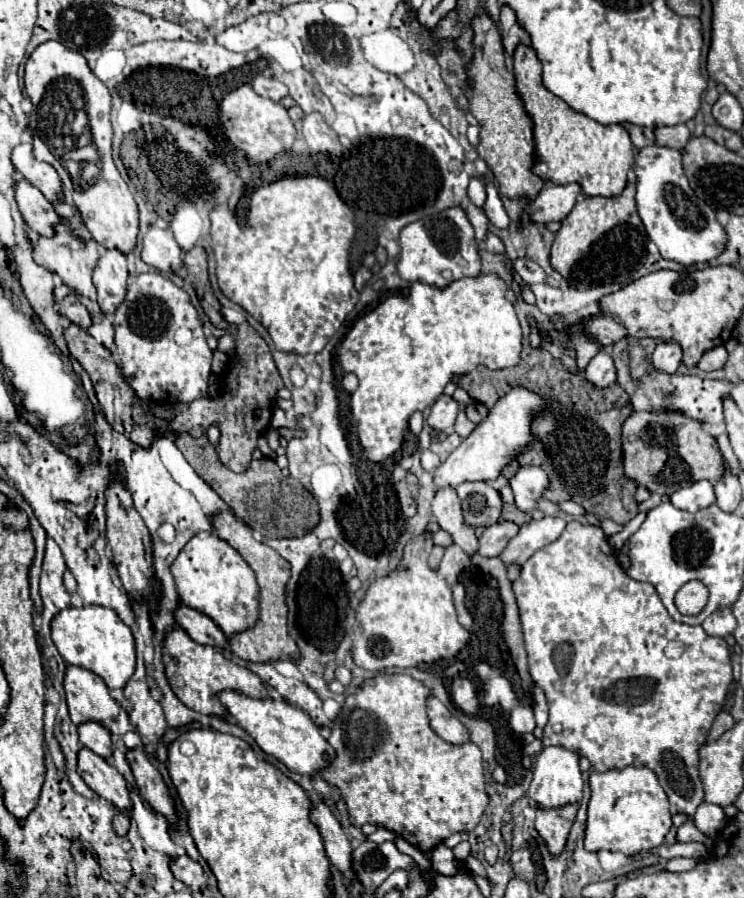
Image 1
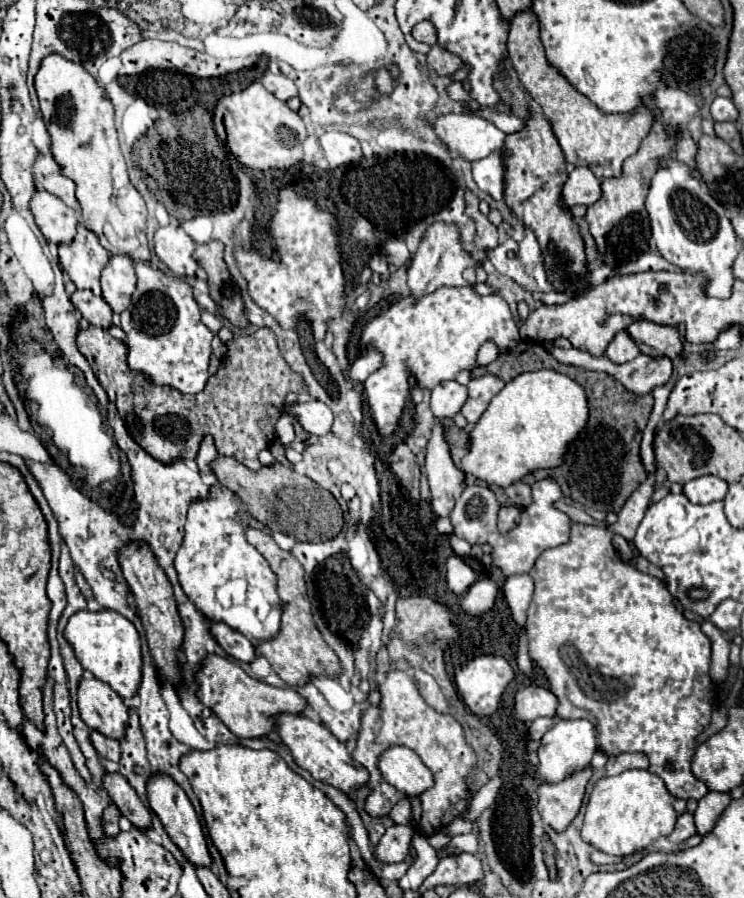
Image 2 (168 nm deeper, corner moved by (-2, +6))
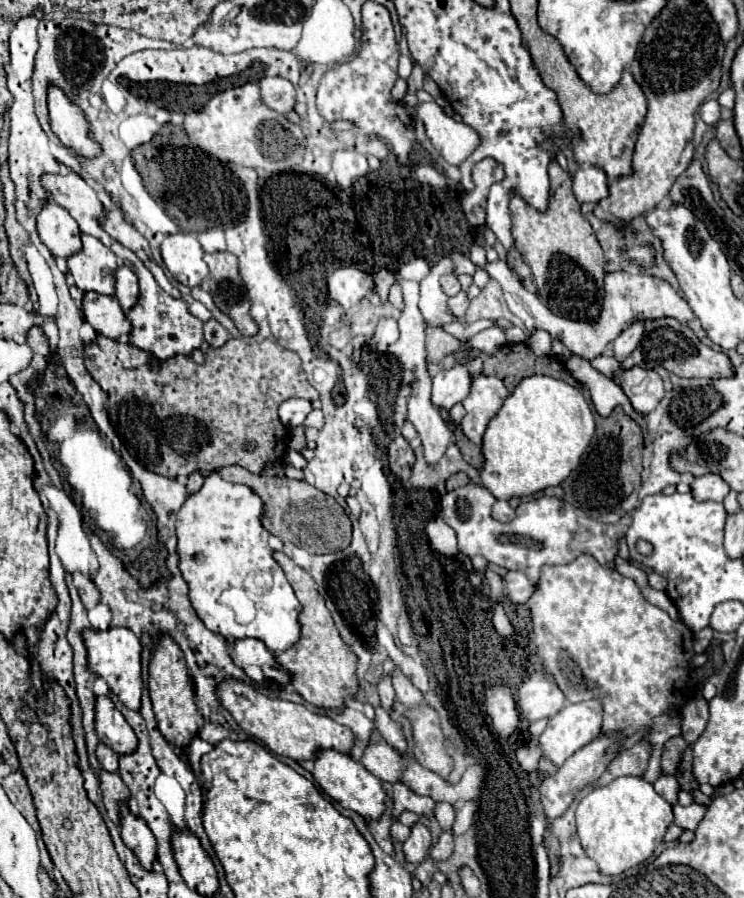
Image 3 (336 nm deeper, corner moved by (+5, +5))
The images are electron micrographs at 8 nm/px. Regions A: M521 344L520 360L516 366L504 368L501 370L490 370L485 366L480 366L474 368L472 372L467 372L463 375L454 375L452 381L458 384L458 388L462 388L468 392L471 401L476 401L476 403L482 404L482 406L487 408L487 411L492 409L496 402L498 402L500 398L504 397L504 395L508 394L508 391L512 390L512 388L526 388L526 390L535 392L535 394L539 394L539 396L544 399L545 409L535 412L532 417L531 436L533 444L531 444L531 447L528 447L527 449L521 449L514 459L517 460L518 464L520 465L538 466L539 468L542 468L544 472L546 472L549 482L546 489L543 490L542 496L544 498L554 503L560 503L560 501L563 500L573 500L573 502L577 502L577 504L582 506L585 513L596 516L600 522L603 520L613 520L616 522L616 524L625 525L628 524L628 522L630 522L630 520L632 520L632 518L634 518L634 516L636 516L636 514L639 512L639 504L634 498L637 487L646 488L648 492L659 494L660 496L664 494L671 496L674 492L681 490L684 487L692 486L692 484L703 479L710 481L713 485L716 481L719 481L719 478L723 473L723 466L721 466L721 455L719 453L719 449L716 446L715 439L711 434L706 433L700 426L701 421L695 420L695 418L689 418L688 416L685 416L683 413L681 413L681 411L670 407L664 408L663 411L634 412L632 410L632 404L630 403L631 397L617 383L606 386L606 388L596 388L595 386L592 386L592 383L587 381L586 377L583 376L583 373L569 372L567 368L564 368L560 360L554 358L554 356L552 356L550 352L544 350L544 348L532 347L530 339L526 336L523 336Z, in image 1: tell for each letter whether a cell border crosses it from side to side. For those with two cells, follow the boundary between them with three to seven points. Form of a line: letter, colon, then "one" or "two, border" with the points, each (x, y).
A: two, border (633, 411), (620, 426), (621, 468), (623, 475), (637, 486)

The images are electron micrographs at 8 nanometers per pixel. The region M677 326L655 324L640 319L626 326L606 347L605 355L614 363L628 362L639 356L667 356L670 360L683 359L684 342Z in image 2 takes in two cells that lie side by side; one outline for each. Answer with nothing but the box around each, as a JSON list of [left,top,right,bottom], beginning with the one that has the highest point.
[[626,319,684,360],[605,331,640,363]]

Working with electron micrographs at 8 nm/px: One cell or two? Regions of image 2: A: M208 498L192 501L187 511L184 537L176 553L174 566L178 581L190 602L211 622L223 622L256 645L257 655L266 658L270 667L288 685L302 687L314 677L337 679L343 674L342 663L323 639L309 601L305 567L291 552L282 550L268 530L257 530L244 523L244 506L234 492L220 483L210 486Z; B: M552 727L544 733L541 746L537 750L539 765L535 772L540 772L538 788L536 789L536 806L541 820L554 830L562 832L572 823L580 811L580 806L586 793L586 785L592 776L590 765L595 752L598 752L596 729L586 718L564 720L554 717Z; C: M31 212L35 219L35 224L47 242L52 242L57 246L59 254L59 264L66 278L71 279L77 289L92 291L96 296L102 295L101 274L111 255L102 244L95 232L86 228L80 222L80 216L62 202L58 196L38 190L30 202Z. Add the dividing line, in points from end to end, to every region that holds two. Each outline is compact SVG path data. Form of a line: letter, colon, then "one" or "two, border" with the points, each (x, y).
A: two, border (248, 526), (245, 538), (271, 567), (283, 604), (277, 633), (256, 645)
B: two, border (590, 766), (588, 765), (574, 771), (560, 782), (550, 783), (542, 781)
C: two, border (80, 224), (76, 227), (76, 233), (70, 243), (60, 243), (57, 246)

